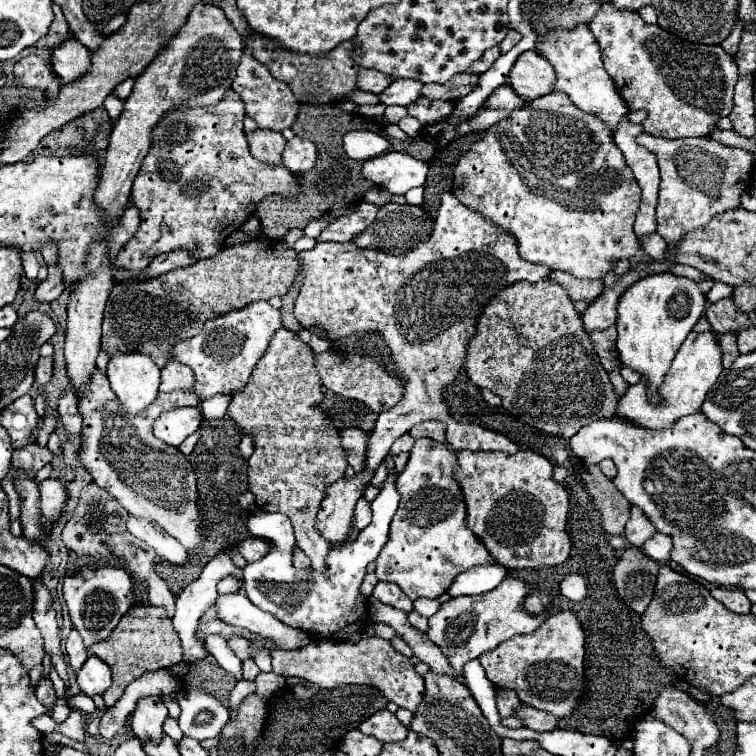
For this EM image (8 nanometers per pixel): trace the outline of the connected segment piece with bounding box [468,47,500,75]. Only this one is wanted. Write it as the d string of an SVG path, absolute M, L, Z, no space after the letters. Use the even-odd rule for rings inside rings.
M492 47L492 49L488 49L482 57L480 57L480 61L476 61L476 63L472 63L472 69L468 69L468 73L476 73L476 75L482 75L482 73L486 73L490 67L492 67L492 63L496 61L500 57L500 51L498 51L498 47Z

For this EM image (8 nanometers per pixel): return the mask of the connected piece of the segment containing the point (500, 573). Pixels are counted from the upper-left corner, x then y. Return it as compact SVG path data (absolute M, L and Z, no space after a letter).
M478 565L476 569L460 573L447 593L451 597L482 595L498 587L504 577L506 577L506 569L502 565Z

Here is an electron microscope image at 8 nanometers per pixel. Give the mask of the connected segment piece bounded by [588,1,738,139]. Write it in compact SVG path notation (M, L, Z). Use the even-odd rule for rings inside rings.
M612 1L600 7L600 13L588 23L590 31L602 47L602 61L608 75L614 79L614 85L620 97L626 101L628 109L644 109L648 113L642 123L644 133L662 139L680 139L680 137L698 137L710 135L710 129L718 127L720 117L728 117L732 111L734 85L738 81L738 67L734 59L720 45L698 45L682 41L676 35L664 31L660 25L648 25L636 11L614 9Z

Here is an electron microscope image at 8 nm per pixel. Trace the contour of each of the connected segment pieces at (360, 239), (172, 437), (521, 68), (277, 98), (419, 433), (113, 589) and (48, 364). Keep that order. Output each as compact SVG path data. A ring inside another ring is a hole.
M386 203L380 207L376 221L372 223L372 227L368 227L362 235L358 235L354 239L354 243L358 247L368 247L368 249L382 249L388 251L392 255L402 255L408 249L414 249L418 243L426 241L430 237L434 221L430 219L430 215L418 207L418 205L396 205L396 203Z
M180 407L164 411L154 421L154 435L172 447L178 447L188 435L192 435L200 427L200 419L200 407Z
M536 51L522 53L516 59L512 73L508 75L508 83L512 85L514 93L524 101L532 101L536 97L552 93L554 81L556 73L552 65Z
M244 53L244 57L240 59L232 89L242 97L244 105L246 105L246 113L262 129L282 131L282 129L286 129L286 127L290 127L294 123L294 119L296 119L298 111L300 111L300 101L294 97L294 93L288 89L288 85L274 79L270 75L268 67L262 65L258 59L254 59L250 53Z
M424 421L416 427L412 427L410 435L414 439L420 439L420 437L430 437L434 441L440 441L440 443L446 443L446 437L444 437L444 423L440 421Z
M84 567L84 569L76 569L72 573L66 573L64 601L68 605L70 619L72 619L74 627L78 629L78 633L76 633L76 629L70 631L66 647L64 647L68 663L76 671L86 663L86 659L90 655L88 647L94 643L100 643L104 637L108 637L112 633L112 629L118 625L118 621L132 609L132 603L142 603L134 591L130 573L120 567L102 567L102 569Z
M40 357L34 369L34 375L38 385L46 385L52 379L52 357Z

